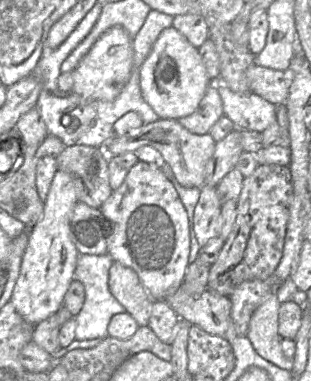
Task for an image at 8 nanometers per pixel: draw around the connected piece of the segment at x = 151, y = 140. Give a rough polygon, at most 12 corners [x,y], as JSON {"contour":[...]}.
{"contour":[[159,118],[104,146],[109,157],[151,146],[181,186],[201,188],[216,142]]}

